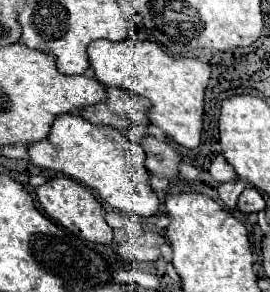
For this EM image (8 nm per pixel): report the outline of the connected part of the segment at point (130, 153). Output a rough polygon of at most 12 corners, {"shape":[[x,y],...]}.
{"shape":[[59,115],[29,161],[127,215],[159,213],[145,151]]}

